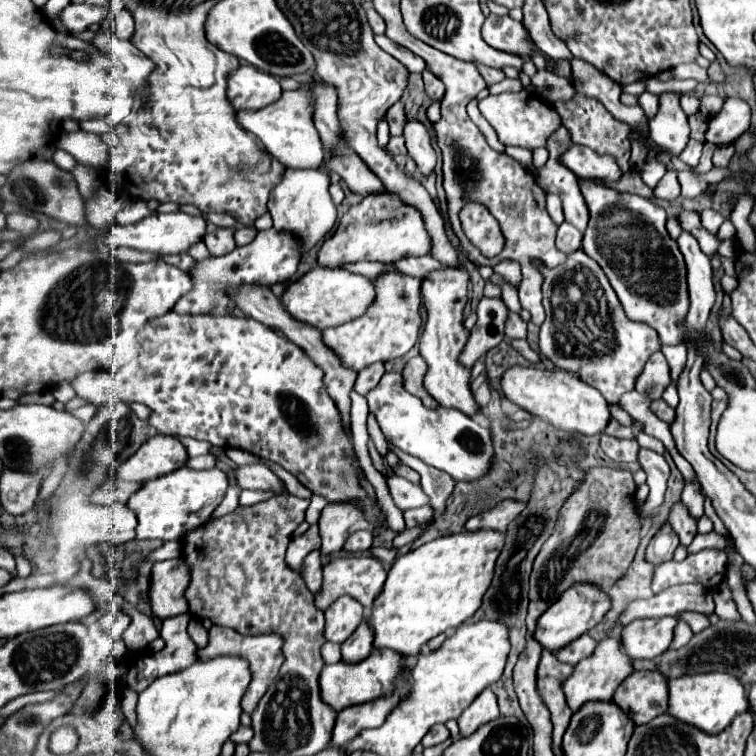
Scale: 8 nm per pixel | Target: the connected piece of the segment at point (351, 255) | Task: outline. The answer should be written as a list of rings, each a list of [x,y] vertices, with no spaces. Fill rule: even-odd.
[[[372,194],[342,216],[336,232],[320,246],[318,264],[326,268],[342,268],[344,264],[360,260],[396,262],[408,256],[424,254],[430,254],[430,238],[418,210],[400,202],[396,194]]]

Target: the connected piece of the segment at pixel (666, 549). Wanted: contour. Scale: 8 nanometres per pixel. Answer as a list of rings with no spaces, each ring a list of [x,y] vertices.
[[[664,524],[660,532],[654,534],[654,538],[650,540],[648,548],[646,548],[646,560],[654,566],[672,560],[672,554],[678,546],[678,536],[676,532],[670,528],[670,524]]]

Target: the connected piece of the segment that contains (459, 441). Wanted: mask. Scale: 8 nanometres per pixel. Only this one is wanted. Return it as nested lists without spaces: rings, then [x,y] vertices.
[[[386,372],[382,376],[382,380],[378,382],[378,386],[374,390],[370,390],[366,394],[368,404],[370,404],[370,412],[376,414],[376,420],[384,432],[386,438],[392,440],[392,444],[410,454],[420,458],[422,462],[426,462],[428,466],[434,466],[442,472],[448,472],[456,482],[470,482],[470,480],[478,480],[482,476],[486,476],[486,472],[490,472],[490,462],[494,460],[494,444],[492,444],[492,436],[488,428],[478,426],[470,416],[462,414],[460,410],[448,410],[448,408],[436,408],[436,410],[428,410],[420,398],[412,396],[410,392],[406,392],[402,388],[402,376],[400,372]]]

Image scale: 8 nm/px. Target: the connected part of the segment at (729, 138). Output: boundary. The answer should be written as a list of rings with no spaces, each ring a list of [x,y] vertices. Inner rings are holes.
[[[728,97],[720,112],[708,120],[706,142],[710,144],[732,144],[750,126],[748,104],[740,98]]]

